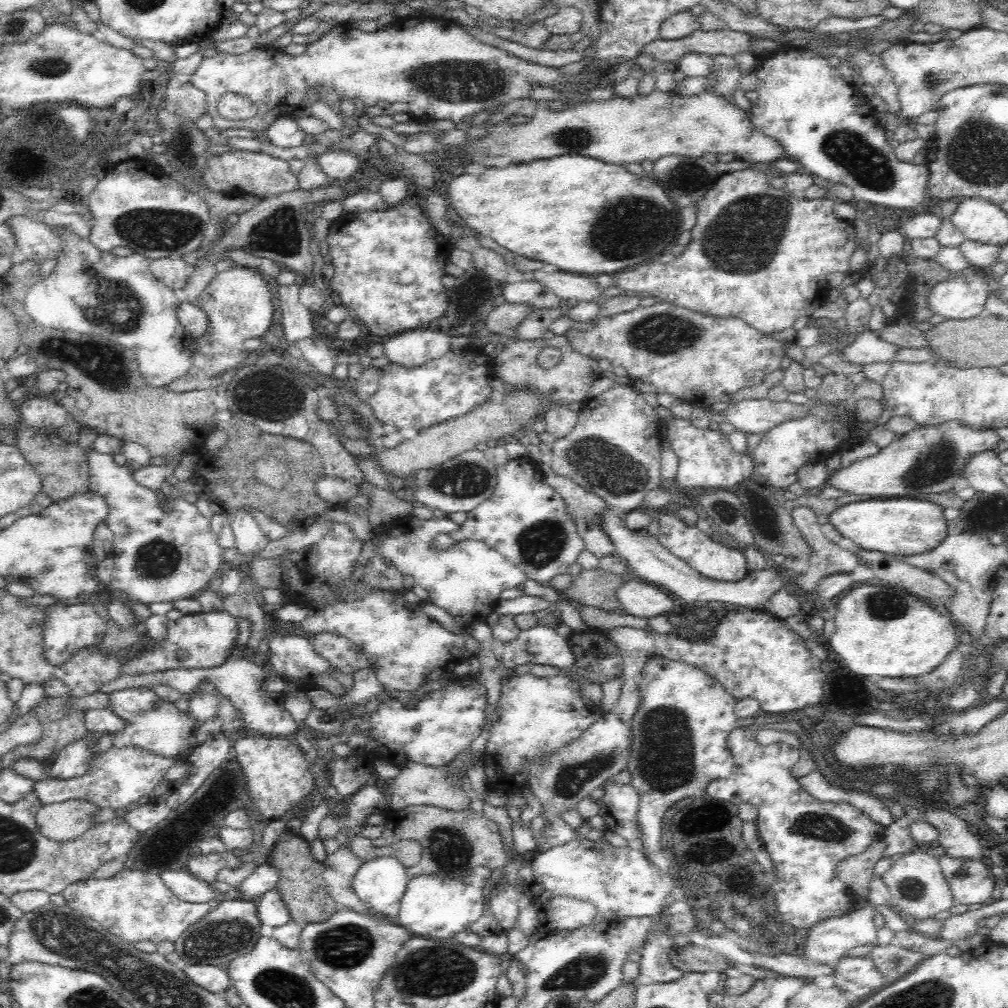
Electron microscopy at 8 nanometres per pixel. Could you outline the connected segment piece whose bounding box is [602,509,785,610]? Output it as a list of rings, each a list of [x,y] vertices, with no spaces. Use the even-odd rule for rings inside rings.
[[[614,509],[608,510],[604,520],[602,520],[603,529],[609,535],[614,543],[615,556],[622,559],[626,568],[633,577],[638,580],[646,581],[655,586],[664,588],[665,592],[673,598],[680,598],[688,604],[704,600],[704,602],[722,602],[728,604],[734,609],[762,606],[768,597],[776,590],[782,588],[784,573],[780,568],[770,565],[762,571],[752,571],[740,582],[726,583],[718,582],[696,572],[689,564],[668,552],[655,536],[648,535],[648,532],[638,533],[629,530],[624,523],[622,515],[616,515]],[[774,570],[774,572],[772,572]]]

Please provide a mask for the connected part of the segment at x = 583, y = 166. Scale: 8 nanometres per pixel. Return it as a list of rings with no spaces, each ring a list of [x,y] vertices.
[[[576,154],[574,156],[556,156],[556,158],[548,160],[534,160],[532,164],[520,164],[520,166],[512,164],[508,168],[487,167],[479,175],[462,174],[452,179],[449,183],[448,199],[446,201],[465,220],[468,228],[474,229],[483,236],[488,236],[496,244],[512,250],[513,253],[516,252],[519,256],[546,262],[546,264],[550,264],[549,268],[560,268],[562,272],[576,272],[577,275],[587,276],[597,274],[612,275],[612,272],[620,272],[624,268],[632,268],[632,266],[652,262],[663,253],[669,251],[671,246],[676,243],[678,237],[680,211],[674,203],[670,202],[670,198],[666,194],[657,182],[654,184],[650,178],[634,176],[628,170],[624,170],[622,165],[614,166],[614,164],[606,164],[604,161],[596,160],[590,156]]]

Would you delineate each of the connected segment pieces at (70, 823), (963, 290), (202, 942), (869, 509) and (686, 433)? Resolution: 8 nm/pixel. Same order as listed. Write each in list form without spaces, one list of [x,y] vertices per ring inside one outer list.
[[[66,800],[43,805],[36,814],[35,823],[50,840],[64,842],[82,836],[96,825],[98,812],[100,807],[87,800]]]
[[[971,269],[967,275],[948,278],[932,286],[927,296],[931,314],[946,320],[978,317],[990,293],[983,278],[988,278],[987,269]]]
[[[256,899],[250,902],[244,900],[222,902],[211,914],[188,928],[188,931],[174,943],[175,952],[181,958],[180,965],[210,964],[225,968],[232,960],[236,960],[236,957],[252,952],[263,937],[262,923],[257,913]]]
[[[872,500],[852,502],[832,512],[830,523],[860,549],[878,551],[896,556],[916,556],[938,548],[949,536],[944,510],[926,500]]]
[[[673,416],[665,427],[668,432],[664,439],[670,443],[680,462],[678,472],[672,481],[673,486],[684,490],[728,490],[752,476],[754,469],[752,457],[746,453],[735,452],[727,436],[715,426],[701,430],[696,428],[690,419],[677,419]]]

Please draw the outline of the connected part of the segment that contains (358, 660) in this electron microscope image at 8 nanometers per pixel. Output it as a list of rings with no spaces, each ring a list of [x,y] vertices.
[[[322,632],[311,638],[316,652],[328,660],[329,670],[339,668],[352,674],[357,668],[372,667],[364,653],[343,636]]]

